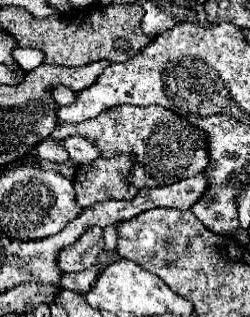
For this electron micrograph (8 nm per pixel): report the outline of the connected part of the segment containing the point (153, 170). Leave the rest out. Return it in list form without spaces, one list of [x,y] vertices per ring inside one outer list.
[[[155,104],[153,106],[117,106],[93,120],[85,120],[75,126],[57,124],[55,132],[49,138],[61,140],[71,134],[79,134],[83,138],[97,142],[101,156],[115,156],[115,154],[133,156],[131,182],[137,188],[167,186],[167,184],[185,180],[189,176],[195,176],[197,172],[203,172],[209,166],[205,132],[201,132],[201,128],[181,118],[179,114]]]

